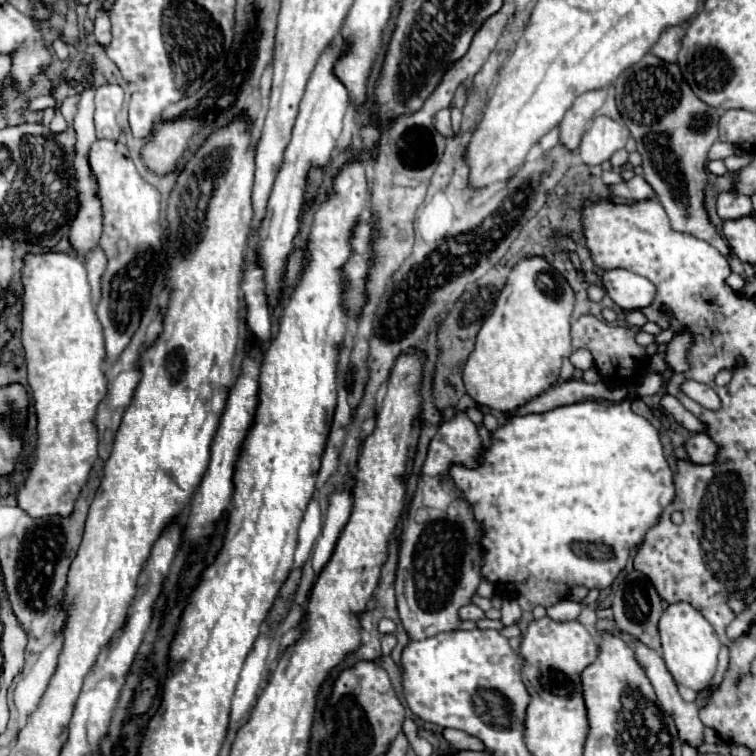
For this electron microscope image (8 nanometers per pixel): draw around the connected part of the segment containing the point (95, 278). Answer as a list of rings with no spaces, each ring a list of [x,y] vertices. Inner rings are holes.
[[[94,249],[94,253],[90,253],[90,257],[86,257],[86,271],[88,271],[88,281],[92,287],[92,301],[98,303],[100,297],[100,279],[102,273],[106,269],[106,255],[102,253],[102,249]]]

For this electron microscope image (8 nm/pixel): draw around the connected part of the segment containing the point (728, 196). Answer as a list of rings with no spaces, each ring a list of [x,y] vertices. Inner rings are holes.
[[[726,191],[726,193],[720,193],[720,197],[716,201],[716,213],[722,221],[742,219],[752,213],[752,201],[734,191]]]

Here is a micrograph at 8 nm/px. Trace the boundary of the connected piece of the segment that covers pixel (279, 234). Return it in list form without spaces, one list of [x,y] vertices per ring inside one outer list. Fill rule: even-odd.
[[[334,43],[318,59],[318,65],[308,81],[304,99],[300,103],[300,113],[298,113],[298,119],[296,119],[296,125],[292,131],[292,141],[284,153],[284,165],[282,165],[282,169],[274,181],[274,187],[272,187],[266,217],[262,219],[262,225],[260,225],[258,251],[260,251],[260,263],[264,267],[264,281],[266,281],[266,293],[270,299],[270,305],[276,305],[280,299],[286,257],[290,255],[294,235],[302,227],[298,215],[300,215],[300,207],[302,207],[304,191],[306,191],[306,173],[310,171],[310,167],[326,167],[330,163],[336,141],[342,133],[344,113],[350,105],[344,85],[332,75],[334,59],[340,57],[342,51],[344,51],[344,47],[340,43]]]

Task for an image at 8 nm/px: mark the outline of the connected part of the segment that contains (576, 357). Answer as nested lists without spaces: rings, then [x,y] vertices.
[[[586,349],[574,351],[572,357],[570,357],[570,361],[572,361],[572,365],[574,365],[576,369],[580,369],[580,371],[586,371],[586,369],[592,369],[592,367],[594,367],[594,359],[590,357],[590,353],[586,353]]]

